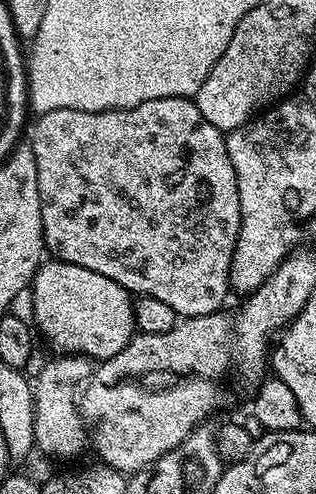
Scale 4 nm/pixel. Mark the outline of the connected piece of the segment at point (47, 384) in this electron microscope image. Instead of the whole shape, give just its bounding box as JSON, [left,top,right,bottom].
[35,354,94,458]

